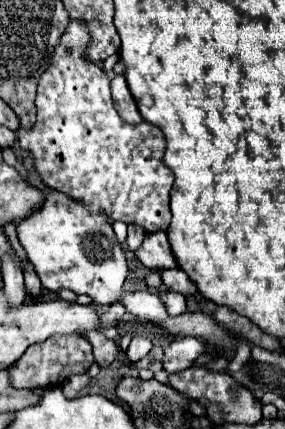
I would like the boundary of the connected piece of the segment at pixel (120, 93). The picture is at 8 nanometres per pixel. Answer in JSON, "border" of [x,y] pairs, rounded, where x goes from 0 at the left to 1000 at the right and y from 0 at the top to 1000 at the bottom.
{"border":[[[400,177],[400,186],[393,186],[393,228],[400,228],[400,247],[407,247],[414,266],[442,284],[456,284],[456,289],[491,289],[498,284],[498,270],[484,261],[477,233],[456,219],[435,177]]]}

